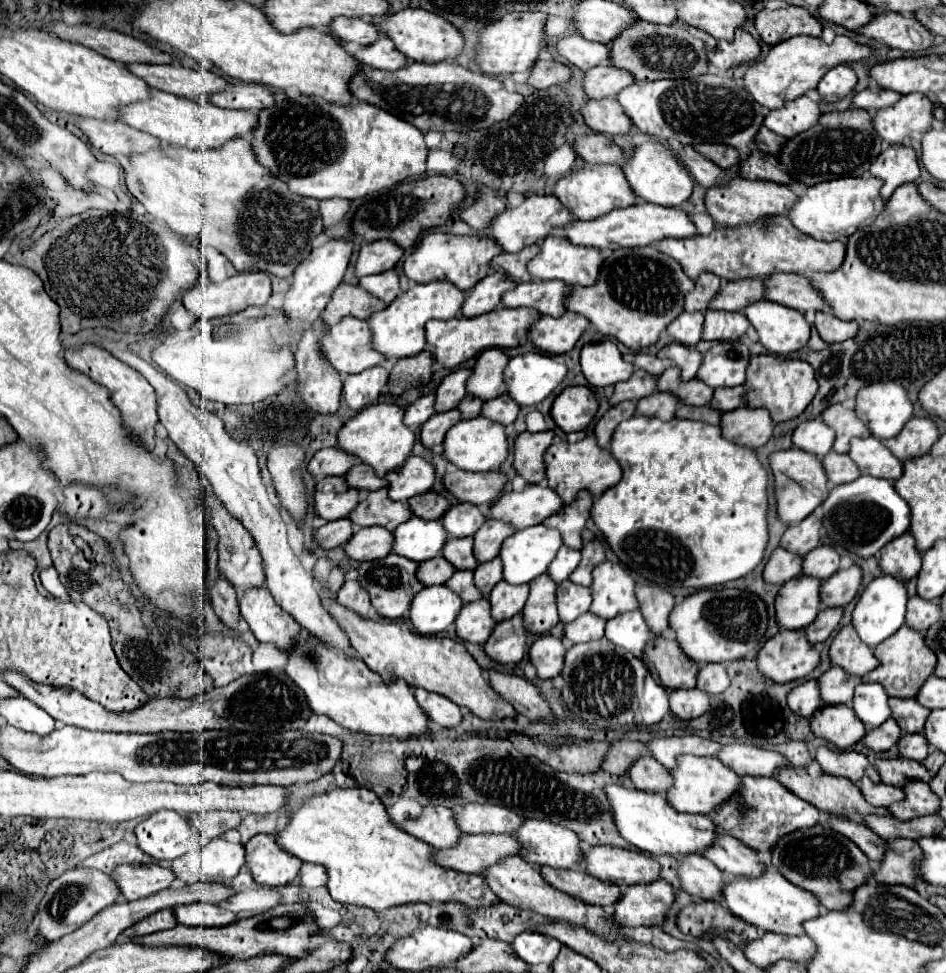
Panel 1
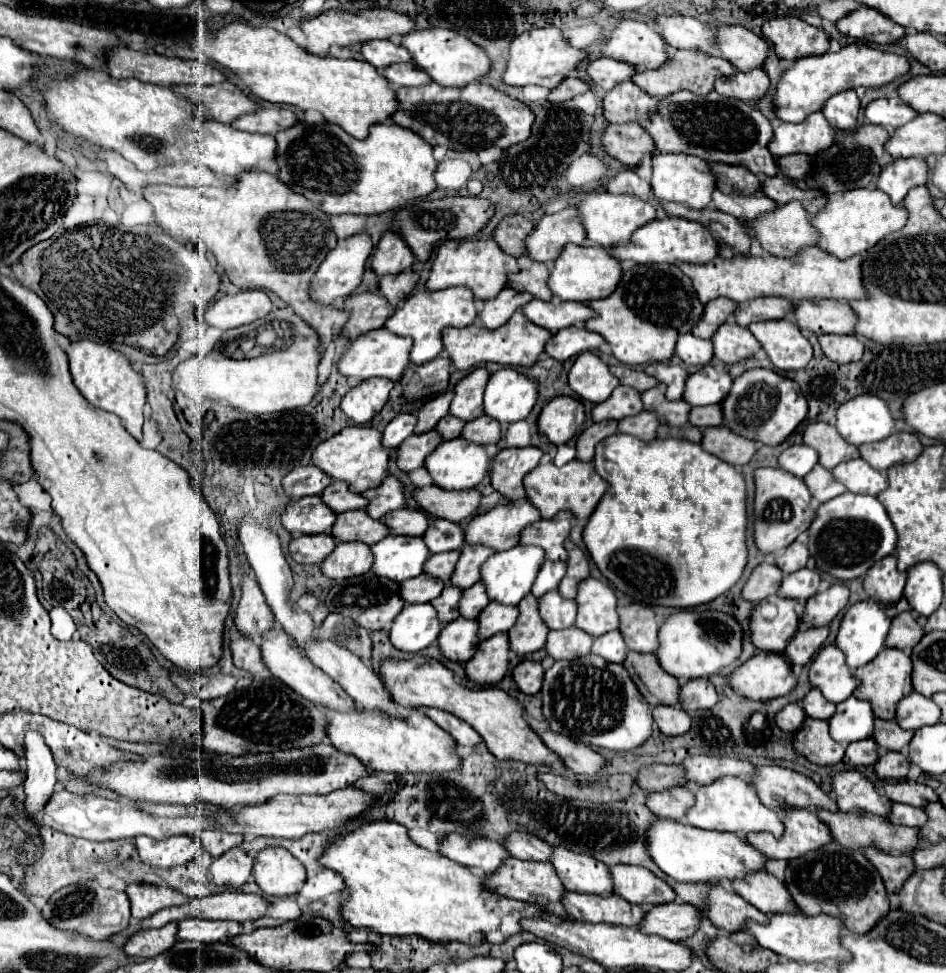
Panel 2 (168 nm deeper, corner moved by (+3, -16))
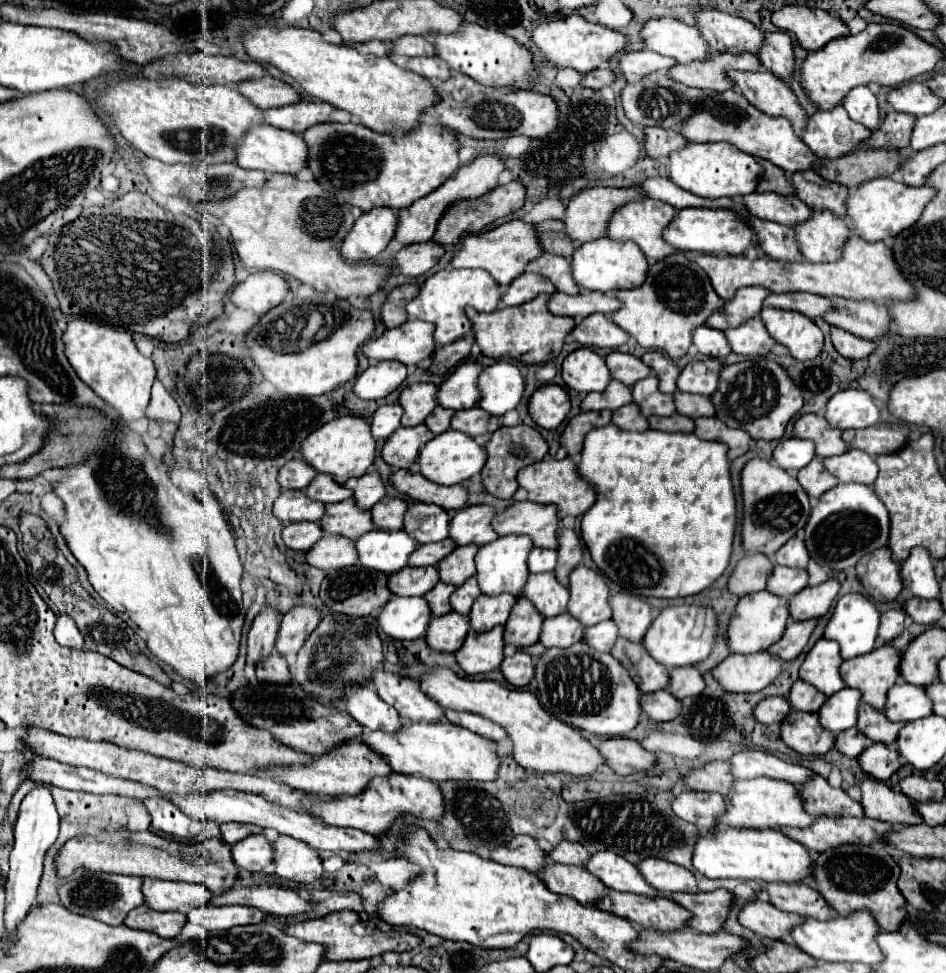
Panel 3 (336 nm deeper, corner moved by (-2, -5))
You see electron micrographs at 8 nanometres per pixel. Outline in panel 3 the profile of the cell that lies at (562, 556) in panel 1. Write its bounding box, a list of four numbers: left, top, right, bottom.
[527,547,557,573]

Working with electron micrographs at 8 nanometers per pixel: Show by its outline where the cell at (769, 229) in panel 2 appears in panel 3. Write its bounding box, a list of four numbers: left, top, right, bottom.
[793,209,849,261]

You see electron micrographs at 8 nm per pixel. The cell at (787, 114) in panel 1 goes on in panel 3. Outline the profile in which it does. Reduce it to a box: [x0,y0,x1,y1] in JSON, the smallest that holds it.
[801,105,871,157]

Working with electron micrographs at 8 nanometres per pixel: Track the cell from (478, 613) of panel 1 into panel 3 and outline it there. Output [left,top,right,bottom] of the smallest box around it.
[425,613,471,651]

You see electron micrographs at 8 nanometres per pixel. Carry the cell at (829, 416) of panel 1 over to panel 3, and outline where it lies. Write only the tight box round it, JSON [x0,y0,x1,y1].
[795,415,847,457]

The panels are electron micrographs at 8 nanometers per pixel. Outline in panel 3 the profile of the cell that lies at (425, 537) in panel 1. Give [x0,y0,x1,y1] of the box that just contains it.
[355,529,417,575]

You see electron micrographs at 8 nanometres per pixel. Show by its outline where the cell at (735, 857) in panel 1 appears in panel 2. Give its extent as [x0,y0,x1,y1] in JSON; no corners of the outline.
[732,872,802,914]

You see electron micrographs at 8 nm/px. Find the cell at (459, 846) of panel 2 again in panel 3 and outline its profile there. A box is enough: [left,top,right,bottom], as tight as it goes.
[491,835,549,873]

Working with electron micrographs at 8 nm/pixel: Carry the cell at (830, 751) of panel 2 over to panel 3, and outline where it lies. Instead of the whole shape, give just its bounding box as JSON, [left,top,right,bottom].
[781,711,835,755]

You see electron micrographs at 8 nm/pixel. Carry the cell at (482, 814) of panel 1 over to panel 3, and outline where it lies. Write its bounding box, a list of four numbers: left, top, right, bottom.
[545,841,589,865]

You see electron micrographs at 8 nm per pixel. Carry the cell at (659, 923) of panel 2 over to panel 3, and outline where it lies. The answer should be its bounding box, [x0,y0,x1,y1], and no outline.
[671,889,733,933]

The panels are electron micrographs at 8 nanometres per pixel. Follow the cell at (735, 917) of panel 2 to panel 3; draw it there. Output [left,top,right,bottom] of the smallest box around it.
[737,899,803,939]

